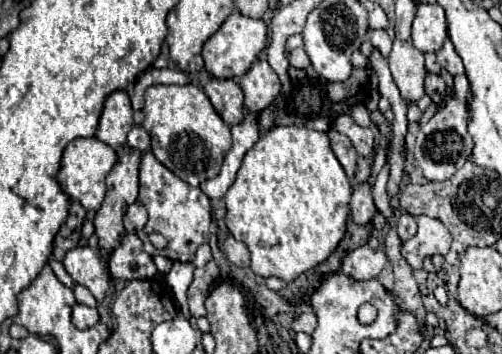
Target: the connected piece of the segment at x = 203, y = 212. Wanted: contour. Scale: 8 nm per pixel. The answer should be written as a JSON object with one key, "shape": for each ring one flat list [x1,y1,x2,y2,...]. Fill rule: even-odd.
{"shape":[[147,151,143,153,139,167,139,201,147,207,149,213,147,225,139,231,139,237,145,243,145,251,149,255,165,255,173,261,193,261,197,247,209,241,211,225,209,197,199,187,191,187,189,183,181,181,165,165,161,165,151,151],[151,233,161,233,169,241,163,251,157,251,151,245,149,241]]}

